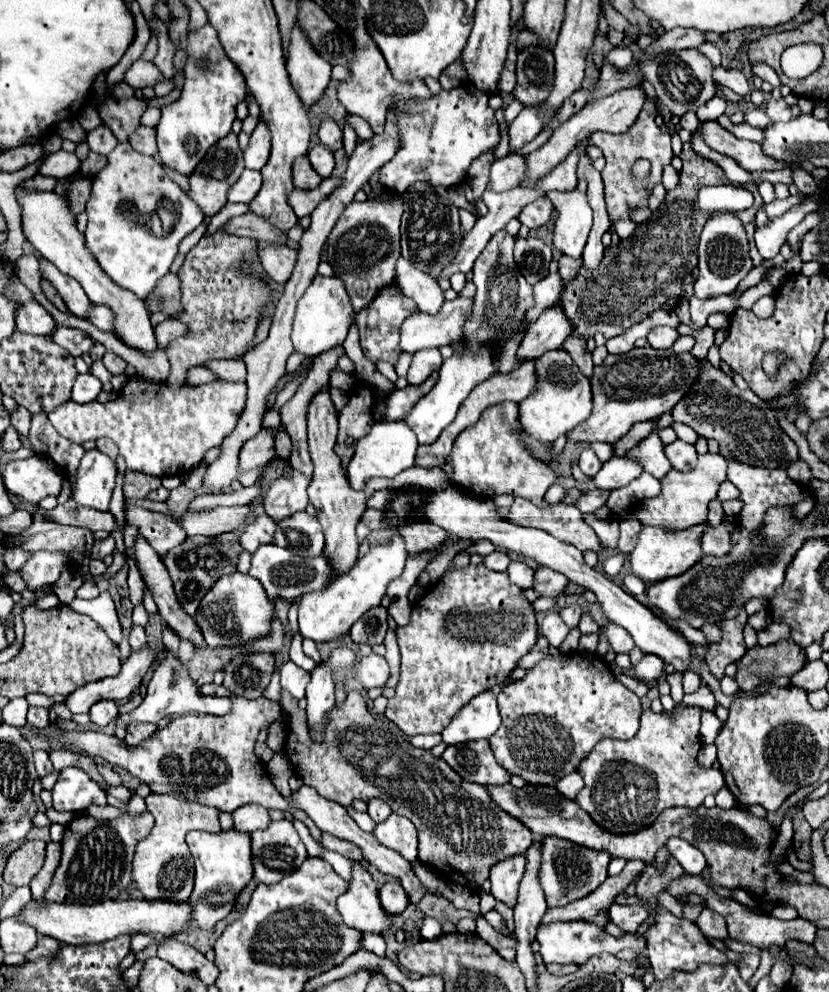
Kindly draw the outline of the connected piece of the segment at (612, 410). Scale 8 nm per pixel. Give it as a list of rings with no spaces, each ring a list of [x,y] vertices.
[[[633,348],[627,354],[613,356],[609,354],[601,366],[595,366],[593,378],[591,378],[591,390],[593,390],[593,412],[591,416],[573,428],[567,438],[573,442],[617,442],[623,438],[633,424],[645,422],[645,420],[657,420],[659,416],[671,412],[671,408],[687,394],[687,388],[697,380],[699,376],[699,364],[701,360],[695,358],[691,352],[673,352],[673,350],[655,350],[655,348]]]

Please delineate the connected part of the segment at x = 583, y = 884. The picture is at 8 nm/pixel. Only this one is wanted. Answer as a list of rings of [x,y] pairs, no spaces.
[[[547,836],[543,840],[543,858],[539,880],[545,890],[547,906],[565,906],[573,900],[579,900],[599,888],[607,878],[607,866],[611,856],[607,852],[591,852],[591,848],[583,848],[579,844],[571,844],[569,840],[559,840],[555,836]]]

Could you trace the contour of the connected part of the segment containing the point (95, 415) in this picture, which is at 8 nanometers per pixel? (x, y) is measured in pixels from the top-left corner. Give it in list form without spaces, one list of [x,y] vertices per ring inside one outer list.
[[[135,376],[121,392],[127,394],[107,404],[99,404],[97,400],[91,404],[65,402],[49,414],[49,420],[61,436],[77,444],[99,436],[115,440],[127,468],[159,478],[185,476],[191,468],[199,466],[205,452],[219,446],[223,436],[235,428],[239,412],[243,412],[243,404],[247,400],[245,384],[225,380],[201,386],[181,386],[179,390],[169,392],[167,384],[155,384]]]

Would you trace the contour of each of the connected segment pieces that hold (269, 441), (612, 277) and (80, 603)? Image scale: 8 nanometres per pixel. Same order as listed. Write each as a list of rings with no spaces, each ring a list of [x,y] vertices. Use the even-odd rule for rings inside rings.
[[[283,426],[279,428],[263,428],[257,436],[247,440],[247,444],[241,448],[241,470],[251,470],[257,466],[265,466],[275,458],[275,434],[279,430],[285,430]]]
[[[685,142],[679,184],[673,192],[669,190],[665,194],[665,202],[663,208],[659,208],[657,218],[653,212],[649,224],[639,224],[629,238],[619,242],[617,248],[605,250],[599,268],[581,268],[575,280],[567,284],[561,306],[573,324],[573,336],[583,336],[583,340],[589,340],[601,332],[605,338],[613,338],[659,308],[677,308],[677,302],[683,296],[681,270],[691,272],[697,266],[697,244],[703,228],[701,218],[697,218],[697,212],[691,212],[691,206],[695,204],[701,186],[729,184],[729,178],[715,162],[695,154],[693,144]]]
[[[101,592],[97,598],[93,600],[79,600],[75,598],[71,602],[71,608],[75,608],[81,614],[87,614],[89,618],[93,618],[105,632],[107,636],[119,644],[119,640],[123,640],[123,632],[121,632],[121,624],[113,606],[113,600],[109,596],[109,592]]]

